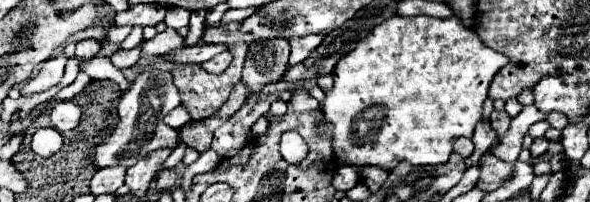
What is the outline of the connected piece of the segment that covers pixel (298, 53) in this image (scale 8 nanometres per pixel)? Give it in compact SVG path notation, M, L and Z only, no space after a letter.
M325 33L319 35L305 35L305 37L293 37L289 39L291 43L291 57L289 57L289 65L301 63L321 41L323 41Z

